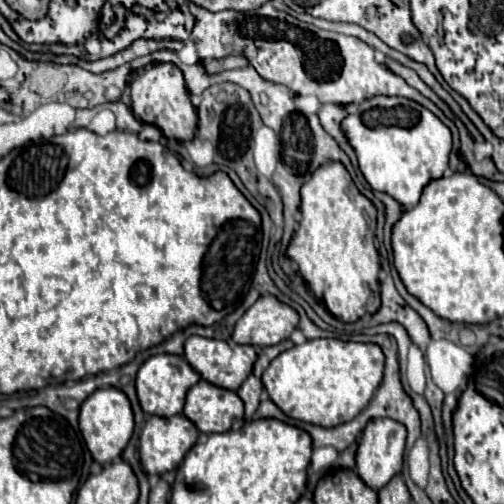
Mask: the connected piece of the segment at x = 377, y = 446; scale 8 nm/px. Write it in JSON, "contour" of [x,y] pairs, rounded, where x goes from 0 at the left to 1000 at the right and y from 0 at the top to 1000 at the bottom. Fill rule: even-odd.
{"contour":[[[742,829],[726,841],[706,893],[706,937],[730,968],[738,972],[762,968],[798,933],[802,877],[806,877],[806,849],[794,837],[782,837],[774,829]]]}

